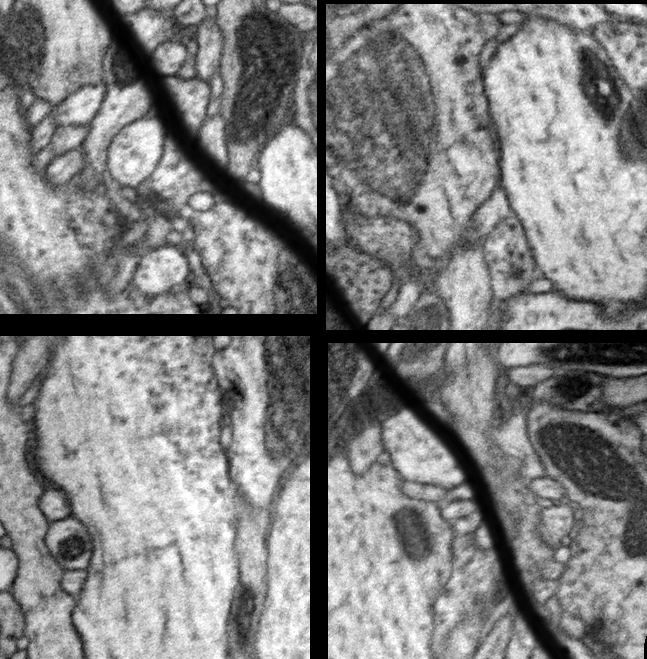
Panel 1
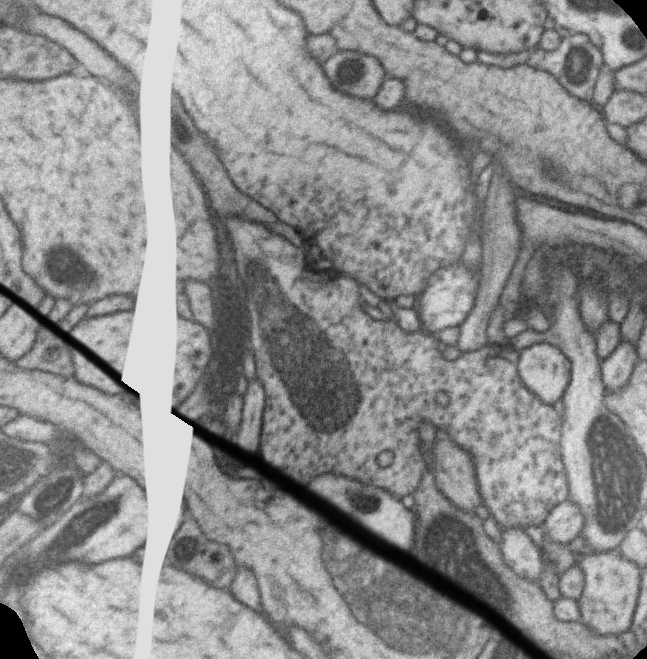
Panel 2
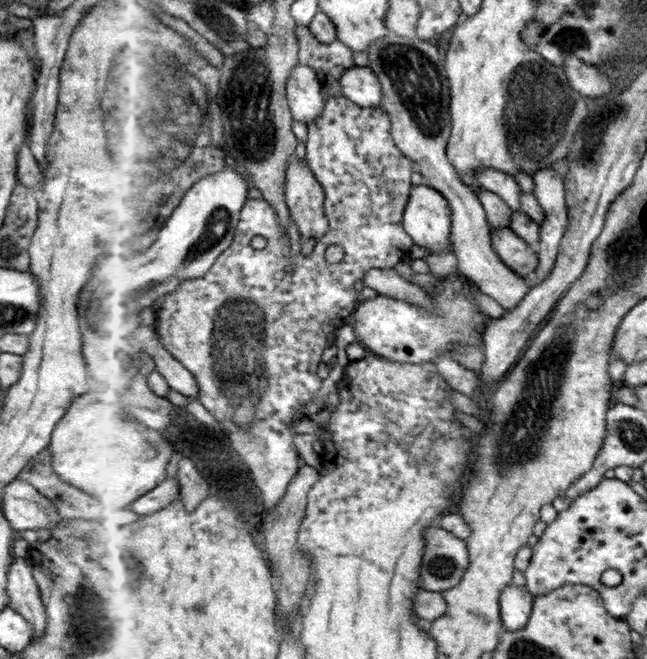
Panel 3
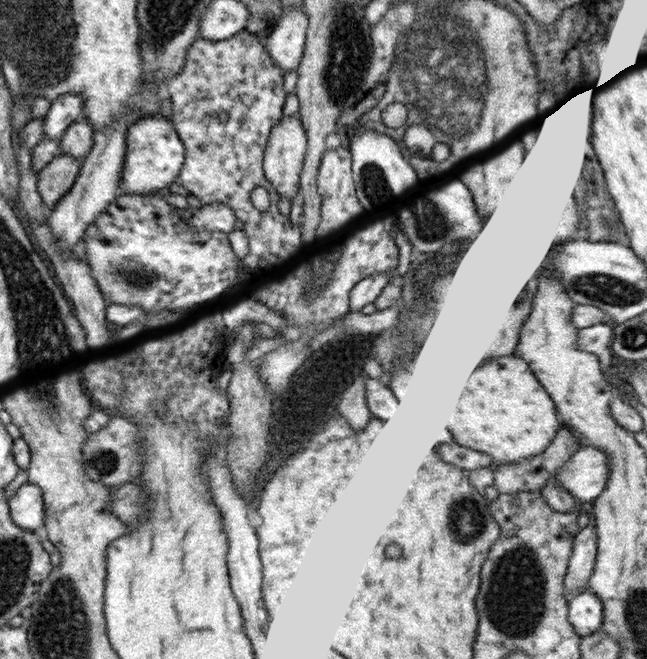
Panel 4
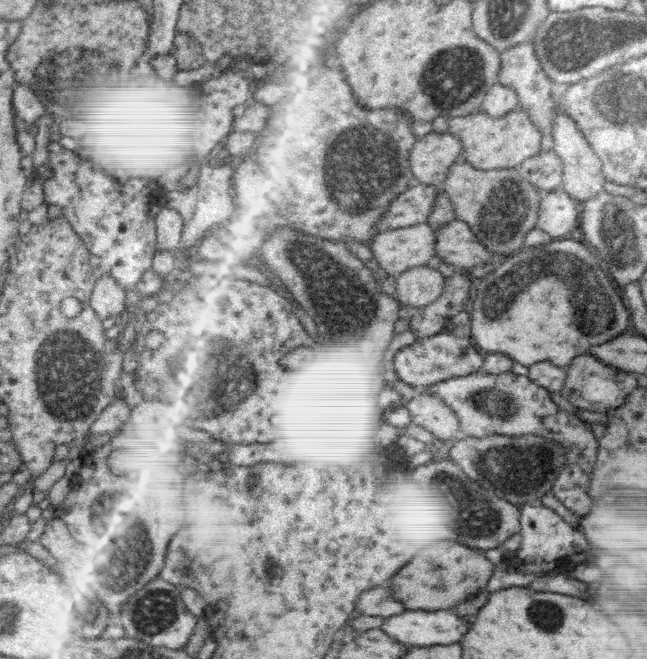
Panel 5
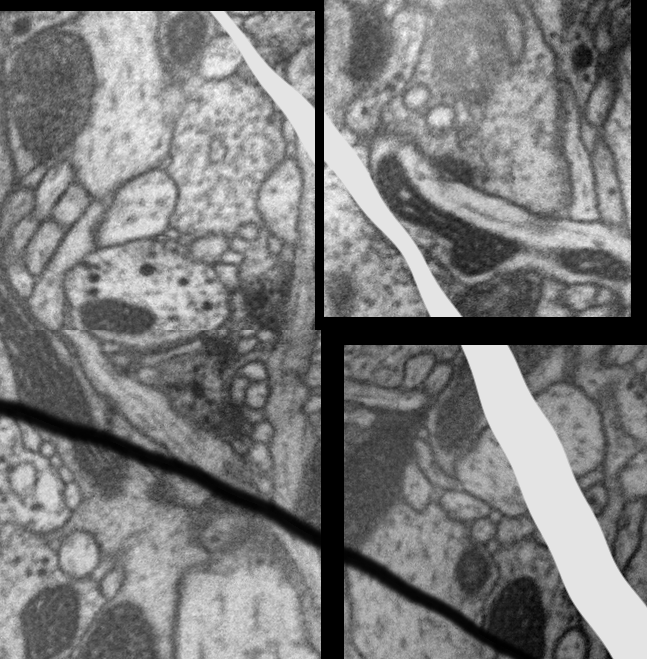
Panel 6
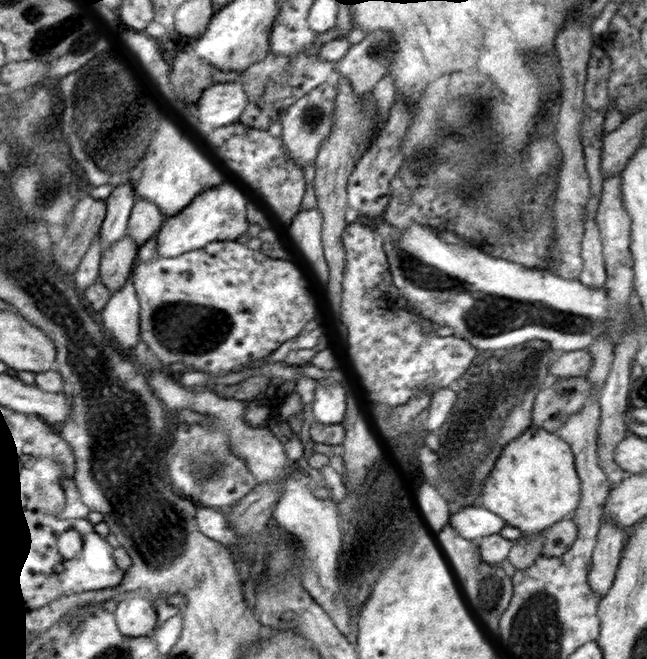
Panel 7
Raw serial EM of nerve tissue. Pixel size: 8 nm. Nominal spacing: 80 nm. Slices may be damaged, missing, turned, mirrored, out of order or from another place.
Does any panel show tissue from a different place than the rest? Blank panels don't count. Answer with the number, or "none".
5

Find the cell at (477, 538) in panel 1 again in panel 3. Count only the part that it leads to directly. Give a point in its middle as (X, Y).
(26, 509)

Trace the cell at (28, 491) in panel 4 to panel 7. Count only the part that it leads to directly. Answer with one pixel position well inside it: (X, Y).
(136, 617)

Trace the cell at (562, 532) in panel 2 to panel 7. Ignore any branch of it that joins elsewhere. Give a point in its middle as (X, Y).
(222, 105)

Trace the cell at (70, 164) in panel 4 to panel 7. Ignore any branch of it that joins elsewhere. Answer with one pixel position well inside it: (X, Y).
(116, 264)

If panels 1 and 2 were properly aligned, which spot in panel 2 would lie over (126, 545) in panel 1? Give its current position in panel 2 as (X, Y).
(308, 100)

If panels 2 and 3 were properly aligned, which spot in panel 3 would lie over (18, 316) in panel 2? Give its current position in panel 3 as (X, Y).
(43, 521)

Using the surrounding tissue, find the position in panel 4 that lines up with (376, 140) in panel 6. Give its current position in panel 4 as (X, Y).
(360, 153)

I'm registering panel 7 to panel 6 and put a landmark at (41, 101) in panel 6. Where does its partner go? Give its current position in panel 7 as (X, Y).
(103, 117)

